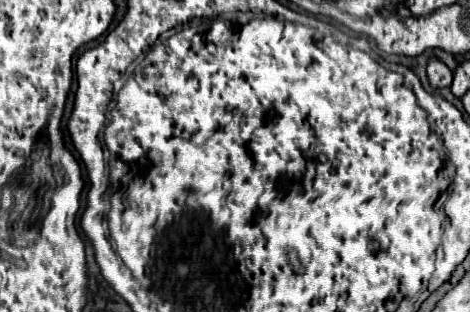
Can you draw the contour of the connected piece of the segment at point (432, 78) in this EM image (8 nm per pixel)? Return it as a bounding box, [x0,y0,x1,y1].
[428,57,452,87]

